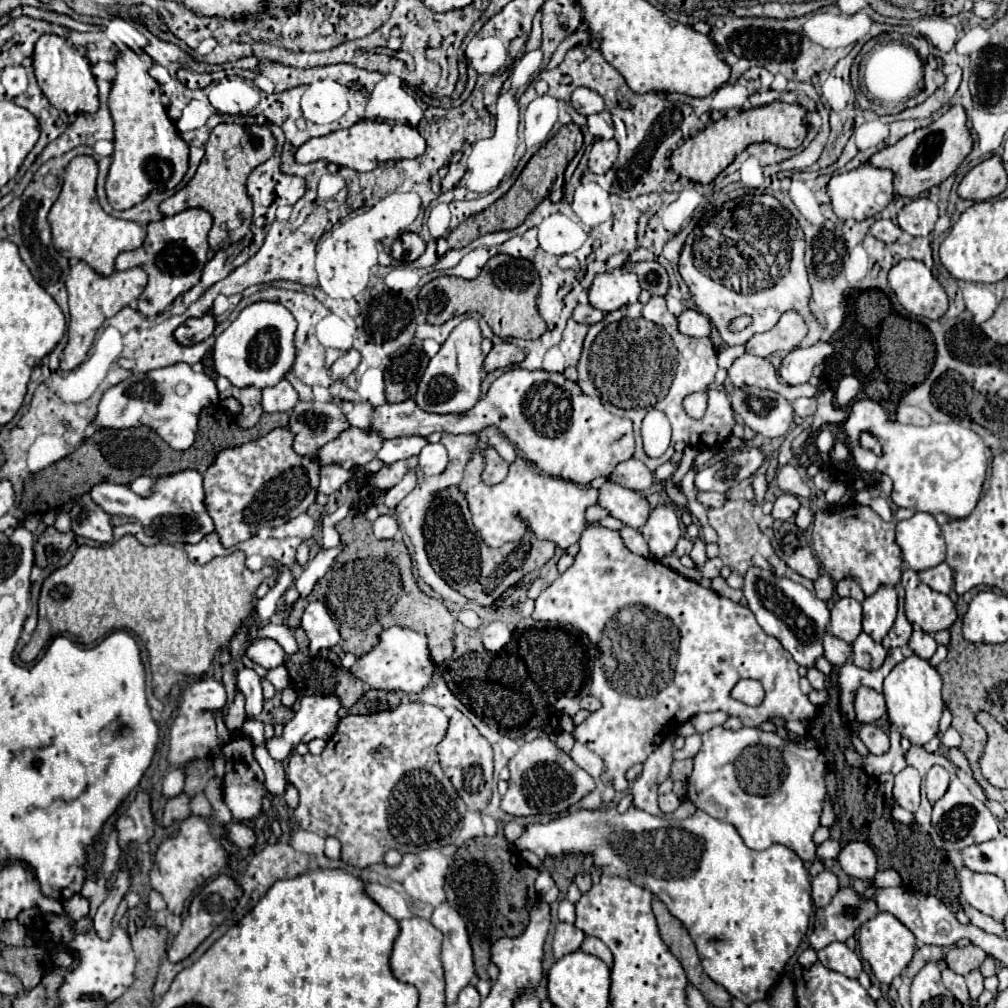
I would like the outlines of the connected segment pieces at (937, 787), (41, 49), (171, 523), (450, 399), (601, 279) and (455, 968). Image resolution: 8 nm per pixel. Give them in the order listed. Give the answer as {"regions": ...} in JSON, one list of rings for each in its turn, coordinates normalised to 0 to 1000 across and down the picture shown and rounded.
{"regions":[[[[935,760],[923,762],[923,766],[917,772],[917,778],[919,778],[919,790],[925,798],[937,790],[937,786],[940,784],[940,776],[942,776],[942,768]]],[[[56,34],[40,36],[36,42],[32,60],[34,60],[34,73],[38,79],[38,85],[44,91],[44,95],[52,101],[52,105],[56,105],[58,109],[63,109],[65,113],[97,109],[97,87],[89,71],[89,63],[67,40]]],[[[181,466],[163,474],[157,474],[151,482],[149,492],[137,492],[129,482],[119,480],[97,480],[89,486],[93,498],[109,510],[135,514],[147,532],[167,536],[167,540],[196,540],[202,532],[212,528],[212,518],[202,500],[200,470],[196,466]]],[[[462,315],[446,329],[444,337],[438,341],[437,349],[427,357],[419,377],[415,379],[411,399],[421,409],[454,411],[466,407],[476,397],[476,379],[480,375],[480,367],[478,367],[480,353],[476,347],[476,339],[478,339],[478,331],[472,315]]],[[[617,265],[605,272],[593,272],[587,280],[583,298],[597,310],[609,310],[621,302],[629,302],[635,294],[635,288],[637,286],[631,272]]],[[[444,895],[437,897],[429,907],[429,917],[440,927],[438,958],[442,968],[442,998],[448,998],[460,978],[466,976],[470,966],[468,940],[464,935],[462,917]]]]}

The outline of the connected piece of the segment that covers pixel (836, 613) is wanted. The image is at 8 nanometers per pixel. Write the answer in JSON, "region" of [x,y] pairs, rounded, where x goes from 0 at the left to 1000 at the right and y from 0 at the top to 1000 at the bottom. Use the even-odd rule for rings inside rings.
{"region":[[[833,593],[823,605],[823,609],[825,613],[821,619],[821,627],[845,639],[855,627],[855,599],[847,593]]]}

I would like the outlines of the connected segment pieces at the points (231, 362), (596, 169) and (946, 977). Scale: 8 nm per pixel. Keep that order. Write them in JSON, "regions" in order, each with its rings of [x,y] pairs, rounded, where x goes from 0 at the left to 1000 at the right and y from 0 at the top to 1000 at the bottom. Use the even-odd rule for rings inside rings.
{"regions":[[[[252,300],[244,304],[236,315],[214,335],[212,341],[212,365],[218,373],[224,373],[232,383],[252,383],[262,387],[274,383],[290,365],[294,357],[294,317],[286,306],[276,300]]],[[[591,139],[585,155],[583,155],[583,165],[589,173],[599,173],[607,167],[607,163],[613,157],[613,141],[607,139]]],[[[942,960],[935,962],[935,976],[948,988],[948,992],[952,992],[954,996],[960,994],[960,980],[958,980],[958,972],[956,968],[944,964]]]]}

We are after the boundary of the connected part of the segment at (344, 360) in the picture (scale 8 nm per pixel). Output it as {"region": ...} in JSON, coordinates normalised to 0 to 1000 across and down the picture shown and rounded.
{"region":[[[345,347],[341,353],[337,353],[337,355],[329,361],[329,365],[327,365],[329,375],[341,379],[341,377],[351,369],[351,365],[353,365],[355,361],[357,361],[357,349],[355,349],[355,347]]]}

